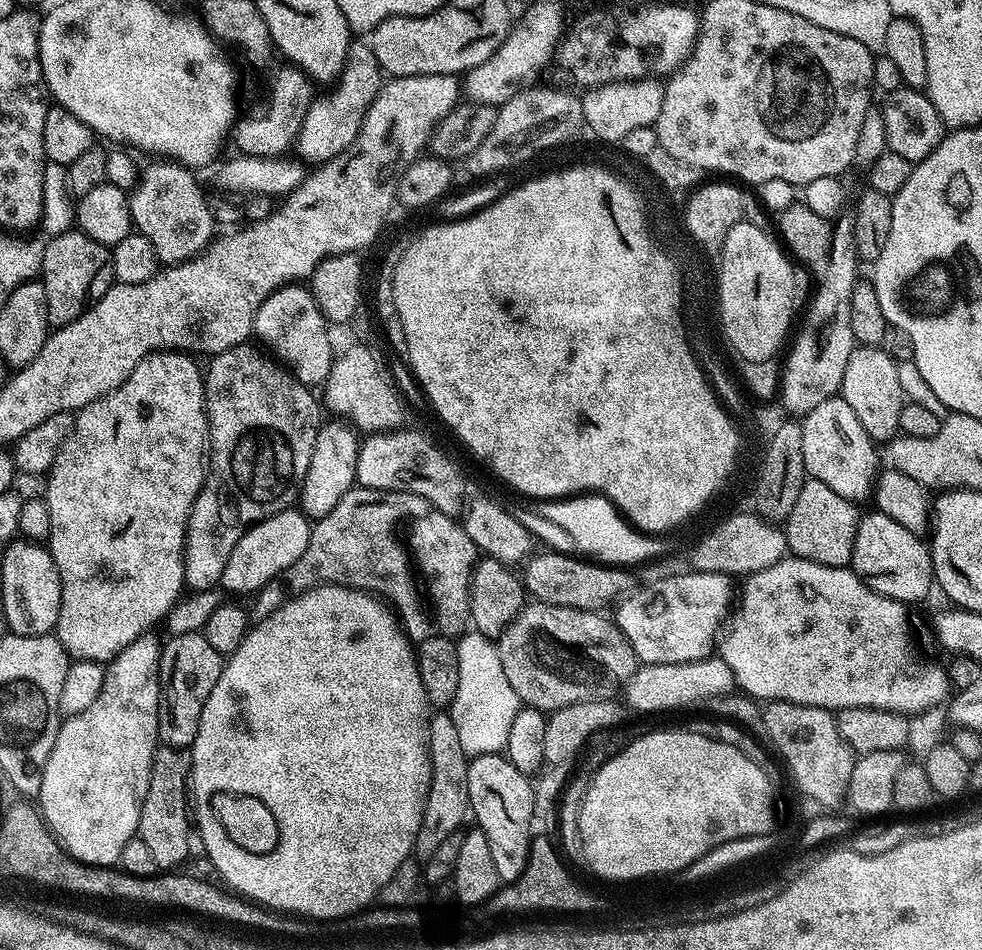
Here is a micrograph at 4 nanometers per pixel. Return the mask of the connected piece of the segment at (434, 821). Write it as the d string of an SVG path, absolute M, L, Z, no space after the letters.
M447 711L435 713L429 722L429 754L432 777L430 790L426 798L426 806L422 814L422 826L418 826L414 856L417 861L426 862L451 836L457 835L464 815L469 815L468 806L468 762L469 756L462 750L458 742L458 730L454 730L454 722Z

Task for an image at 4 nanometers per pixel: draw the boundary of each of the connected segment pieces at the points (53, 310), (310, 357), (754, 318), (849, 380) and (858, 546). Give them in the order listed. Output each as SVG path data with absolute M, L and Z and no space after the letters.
M69 230L60 236L53 236L44 244L44 257L40 259L40 276L48 299L49 325L59 326L74 322L95 300L102 298L102 294L106 294L106 290L114 283L109 245L94 242L94 238L79 230Z
M287 285L268 296L259 307L255 316L255 335L260 336L272 349L279 361L282 361L292 375L308 387L317 387L325 383L330 375L334 351L330 344L330 331L327 320L313 299L311 291L299 285Z
M735 224L726 234L718 268L720 268L720 296L724 324L728 324L729 349L736 351L749 365L777 355L779 348L789 339L788 327L792 324L792 303L796 300L796 276L792 273L793 261L775 239L771 240L756 224Z
M857 346L853 348L850 354L850 362L846 362L846 374L842 378L839 391L839 395L843 396L846 406L850 406L850 410L854 410L854 414L858 417L858 422L862 422L862 430L866 430L866 434L874 442L887 442L900 432L898 414L902 414L902 406L906 402L902 385L898 383L897 361L892 360L891 354L883 352L882 349L883 347L880 346Z
M875 510L865 511L860 517L850 567L867 588L886 598L900 600L905 606L926 599L928 591L934 588L929 545L921 537L910 534L906 526L898 526L894 518L886 518L886 514Z

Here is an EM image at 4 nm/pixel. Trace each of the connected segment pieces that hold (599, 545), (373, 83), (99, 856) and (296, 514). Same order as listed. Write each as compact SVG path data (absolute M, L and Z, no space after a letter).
M580 494L559 500L542 500L534 509L537 514L552 520L556 526L569 533L579 553L591 556L595 561L608 566L629 566L628 564L636 564L648 558L656 558L674 546L668 536L649 534L635 528L613 502L599 494Z
M353 39L349 43L340 75L329 87L333 88L325 96L317 95L307 111L294 143L295 155L309 165L319 166L342 154L342 150L346 150L346 146L350 146L350 142L358 138L358 130L366 118L366 110L370 110L370 102L374 102L374 98L379 94L381 83L382 73L378 58L374 58L371 46L363 39Z
M145 634L119 652L104 669L98 698L82 714L61 723L54 750L50 750L38 808L48 831L82 864L115 865L122 846L137 835L140 802L150 786L152 759L160 739L161 647L156 634Z
M295 507L284 508L278 514L251 525L244 531L242 538L238 538L238 546L230 550L230 558L226 558L226 570L222 570L219 587L228 594L259 592L262 586L282 574L282 570L294 566L294 562L302 558L302 550L306 550L306 542L311 533L312 524L309 517Z

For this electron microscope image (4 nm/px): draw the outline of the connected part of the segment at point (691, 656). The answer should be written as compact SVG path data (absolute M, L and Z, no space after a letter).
M687 571L664 581L656 580L619 601L620 613L615 613L614 619L631 642L640 664L681 664L707 660L713 655L720 623L729 619L734 604L733 581L720 572Z

